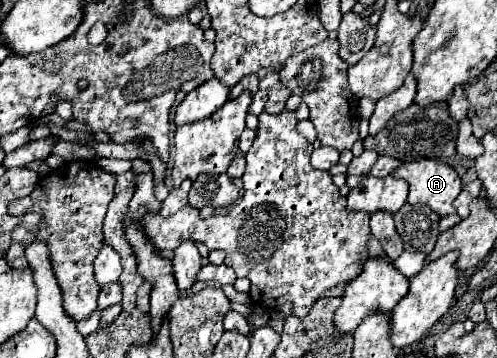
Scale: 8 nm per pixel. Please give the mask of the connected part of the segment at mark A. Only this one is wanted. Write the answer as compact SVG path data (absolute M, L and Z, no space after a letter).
M431 158L403 162L395 172L391 172L391 176L409 182L411 204L425 204L439 216L449 216L455 212L453 200L463 190L463 182L449 164Z

